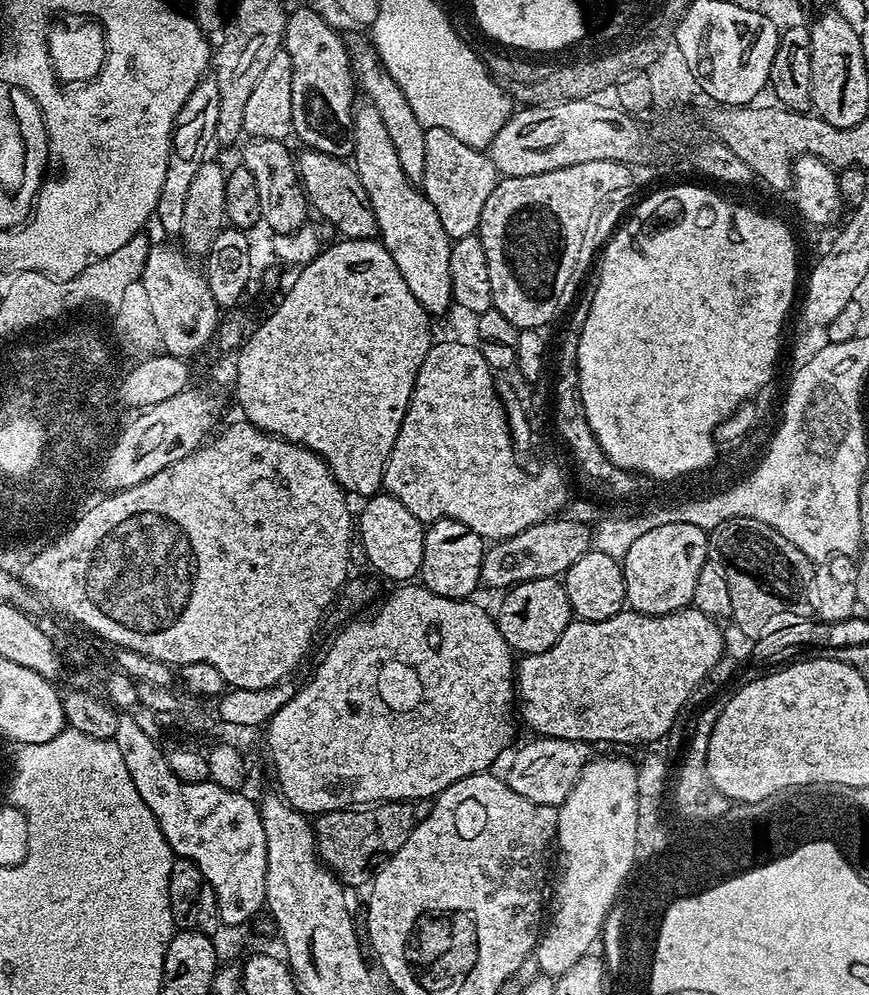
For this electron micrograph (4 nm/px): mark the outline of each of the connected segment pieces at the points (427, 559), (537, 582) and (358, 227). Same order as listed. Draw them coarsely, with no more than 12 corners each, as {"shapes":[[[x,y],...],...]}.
{"shapes":[[[470,526],[424,529],[419,583],[466,600],[481,587],[486,542]],[[557,577],[507,589],[494,619],[516,654],[550,650],[574,619]],[[311,150],[296,169],[315,215],[349,240],[377,235],[355,167]]]}

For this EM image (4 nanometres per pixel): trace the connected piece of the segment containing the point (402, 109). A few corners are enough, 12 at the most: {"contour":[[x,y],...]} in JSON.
{"contour":[[367,39],[351,41],[354,80],[394,142],[402,174],[426,174],[424,125]]}

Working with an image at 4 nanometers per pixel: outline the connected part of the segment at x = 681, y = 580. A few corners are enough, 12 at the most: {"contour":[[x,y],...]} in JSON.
{"contour":[[664,525],[622,559],[624,599],[643,616],[687,608],[710,536]]}

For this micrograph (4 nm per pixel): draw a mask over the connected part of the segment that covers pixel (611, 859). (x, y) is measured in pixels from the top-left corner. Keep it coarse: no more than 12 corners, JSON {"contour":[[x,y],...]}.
{"contour":[[589,759],[558,808],[564,853],[534,964],[593,951],[632,872],[637,765]]}

